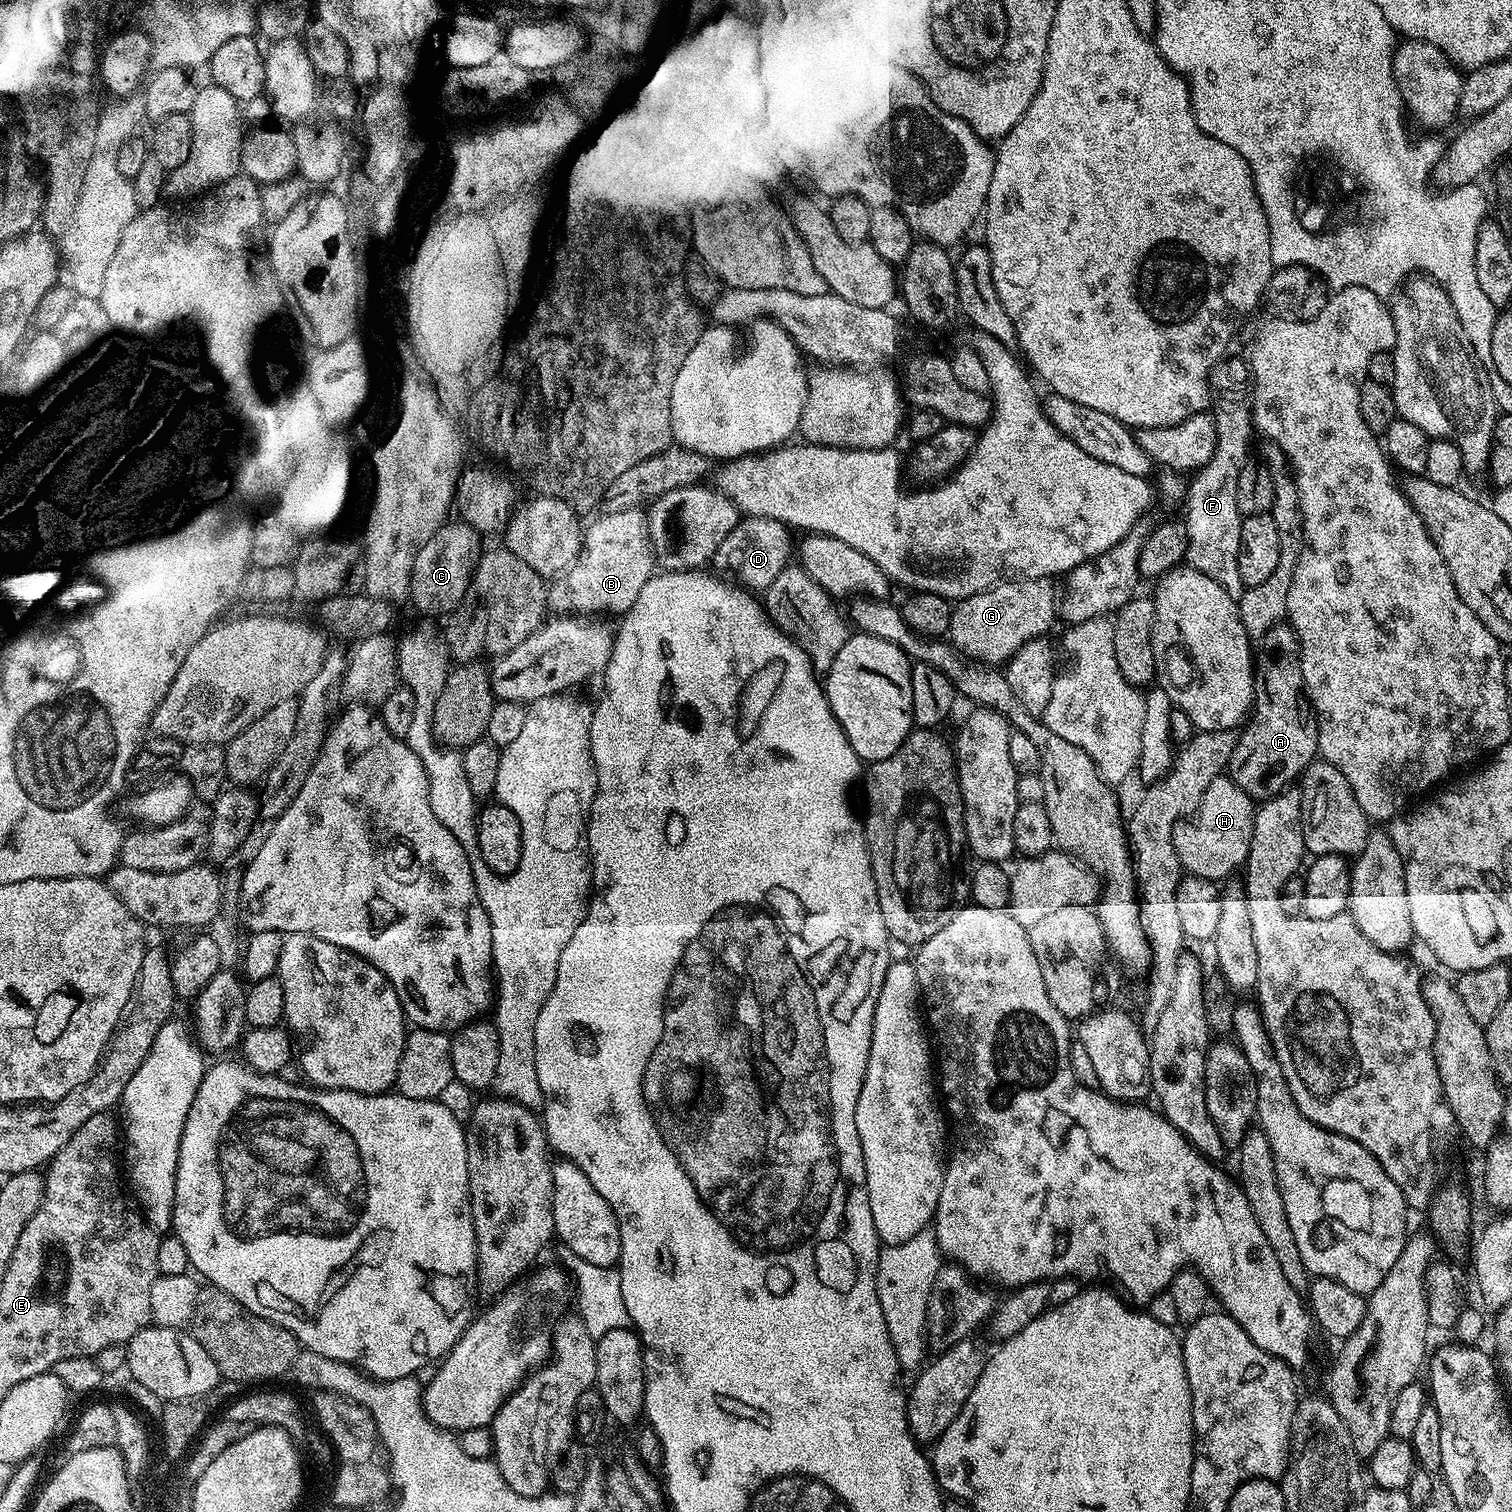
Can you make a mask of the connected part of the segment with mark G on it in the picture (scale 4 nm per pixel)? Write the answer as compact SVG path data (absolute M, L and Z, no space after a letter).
M1009 579L995 588L959 601L952 609L950 643L957 652L973 662L1003 666L1031 640L1049 635L1052 623L1058 620L1058 592L1051 579Z

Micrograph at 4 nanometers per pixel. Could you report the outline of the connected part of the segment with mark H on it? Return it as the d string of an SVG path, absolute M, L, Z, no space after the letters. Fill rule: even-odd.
M1222 774L1214 778L1195 816L1191 817L1190 822L1177 824L1174 830L1174 848L1181 869L1187 875L1217 882L1235 877L1232 875L1236 871L1239 873L1248 862L1256 809L1252 797L1246 794L1246 790L1242 790L1242 786L1233 782L1231 775Z

